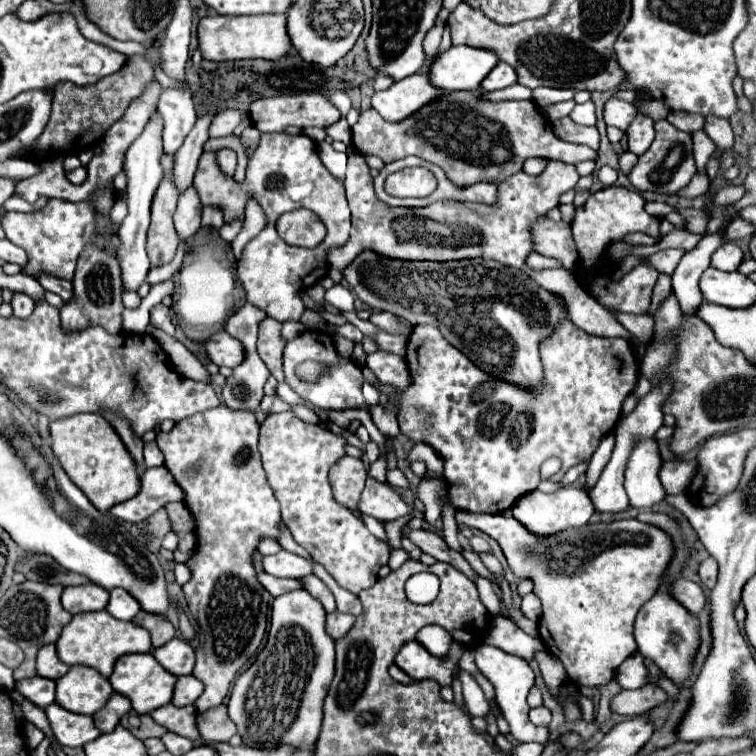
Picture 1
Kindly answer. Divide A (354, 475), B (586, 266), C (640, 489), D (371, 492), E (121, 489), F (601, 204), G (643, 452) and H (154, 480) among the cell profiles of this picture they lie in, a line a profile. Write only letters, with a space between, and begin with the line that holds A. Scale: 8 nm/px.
A
B F
C G
D
E
H

